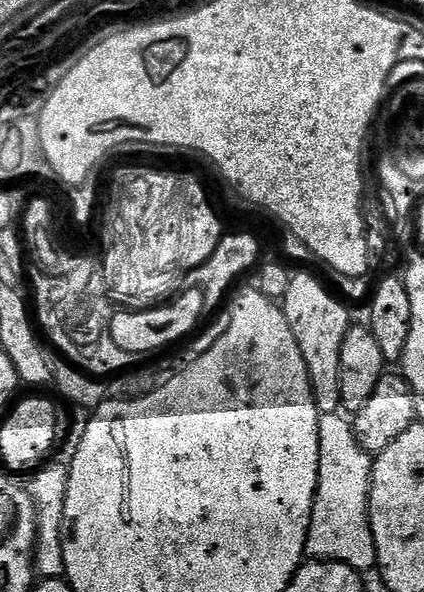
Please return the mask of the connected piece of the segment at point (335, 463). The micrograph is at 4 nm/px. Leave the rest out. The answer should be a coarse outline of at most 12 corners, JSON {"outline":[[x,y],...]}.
{"outline":[[341,413],[319,421],[305,550],[365,573],[374,456]]}

